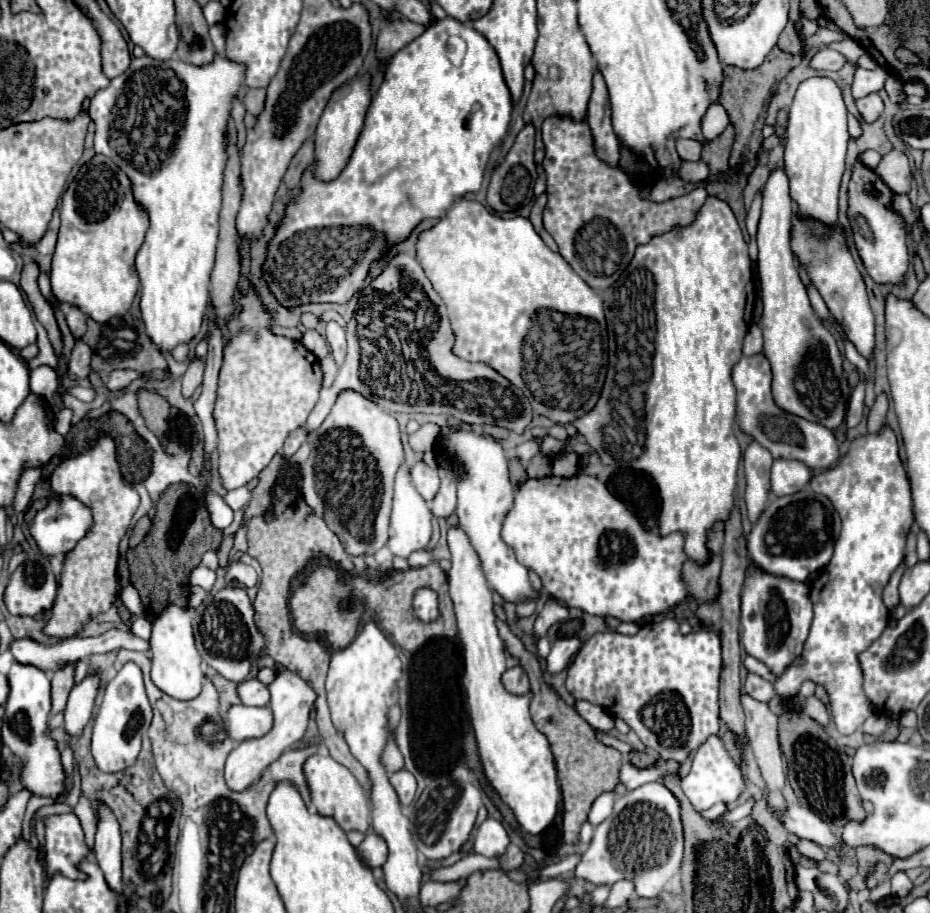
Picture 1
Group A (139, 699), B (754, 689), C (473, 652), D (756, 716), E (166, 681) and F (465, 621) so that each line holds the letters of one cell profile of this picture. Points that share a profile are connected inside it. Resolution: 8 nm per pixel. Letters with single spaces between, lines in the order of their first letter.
A
B
C F
D
E

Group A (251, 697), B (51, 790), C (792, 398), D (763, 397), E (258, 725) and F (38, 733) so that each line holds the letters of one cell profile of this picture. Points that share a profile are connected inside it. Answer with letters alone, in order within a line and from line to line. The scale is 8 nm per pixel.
A
B F
C
D
E

